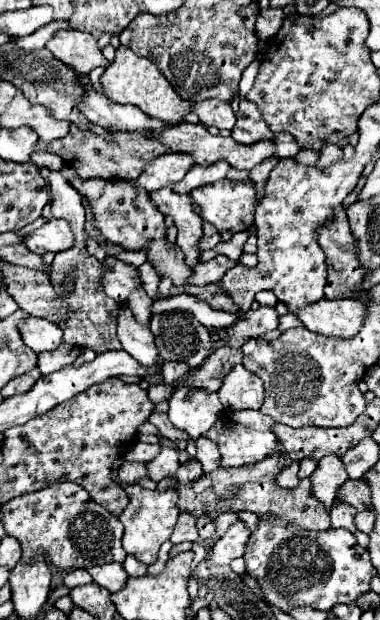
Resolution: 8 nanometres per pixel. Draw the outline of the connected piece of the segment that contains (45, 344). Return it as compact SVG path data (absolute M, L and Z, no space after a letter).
M30 316L28 320L18 324L18 330L22 334L24 344L32 348L36 354L56 350L62 344L62 330L48 320Z

